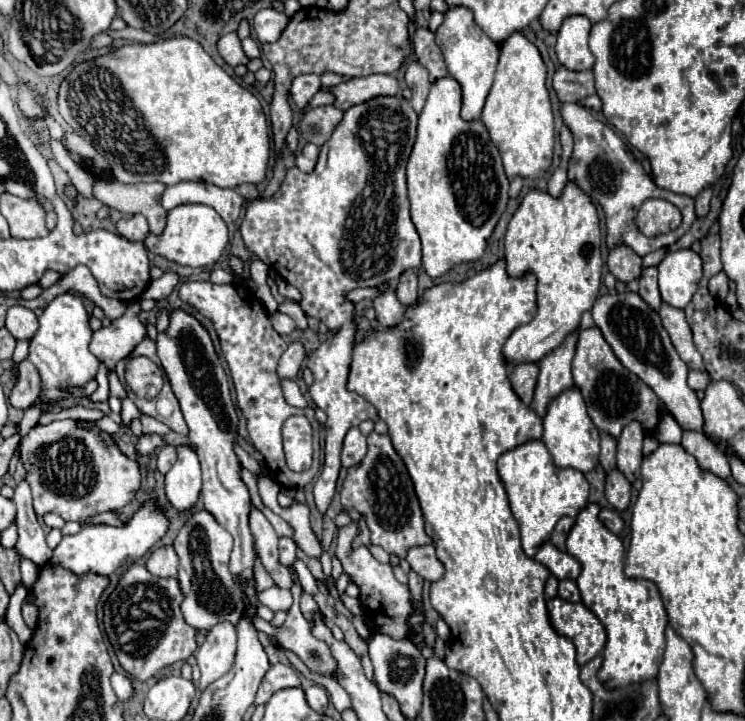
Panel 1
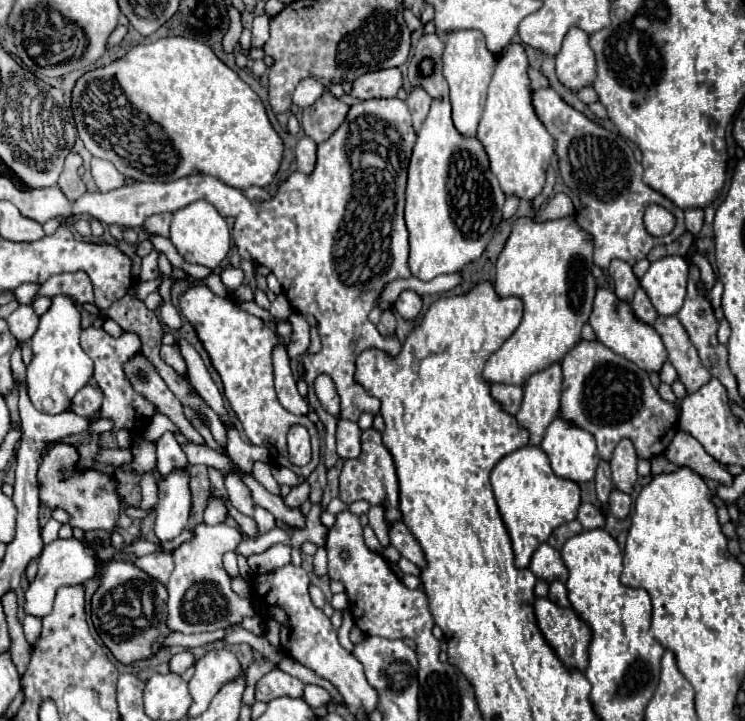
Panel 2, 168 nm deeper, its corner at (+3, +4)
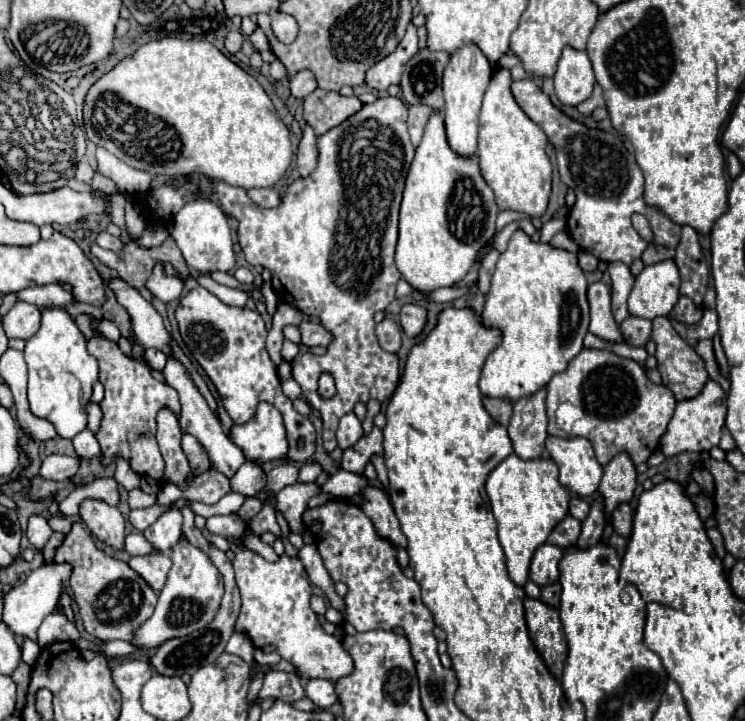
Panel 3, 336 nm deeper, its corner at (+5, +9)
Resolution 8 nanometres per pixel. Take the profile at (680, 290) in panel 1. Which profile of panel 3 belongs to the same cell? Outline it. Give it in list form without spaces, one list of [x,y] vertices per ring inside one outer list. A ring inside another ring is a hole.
[[[673,259],[647,265],[629,295],[629,313],[645,319],[669,315],[679,299],[681,277]]]

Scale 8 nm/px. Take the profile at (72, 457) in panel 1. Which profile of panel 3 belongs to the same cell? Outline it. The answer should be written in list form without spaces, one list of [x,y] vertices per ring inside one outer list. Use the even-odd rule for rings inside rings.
[[[85,499],[79,505],[79,517],[89,531],[107,545],[121,549],[125,539],[125,521],[117,507],[99,499]]]

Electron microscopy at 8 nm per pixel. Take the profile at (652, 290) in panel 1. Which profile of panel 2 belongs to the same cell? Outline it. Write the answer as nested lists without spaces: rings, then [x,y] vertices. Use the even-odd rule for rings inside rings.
[[[641,288],[635,292],[635,296],[633,296],[633,300],[631,300],[631,312],[637,316],[637,320],[641,320],[641,322],[645,322],[645,324],[649,324],[649,326],[655,324],[655,318],[657,318],[655,308],[651,306],[647,294],[643,294]]]

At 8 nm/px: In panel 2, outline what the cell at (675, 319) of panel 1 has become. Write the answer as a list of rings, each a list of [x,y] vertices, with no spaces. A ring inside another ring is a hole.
[[[659,316],[655,326],[657,334],[661,336],[665,350],[669,354],[669,362],[679,374],[679,382],[685,386],[687,394],[697,392],[703,384],[711,380],[709,370],[701,364],[695,346],[691,346],[687,332],[683,330],[681,322],[677,316]]]

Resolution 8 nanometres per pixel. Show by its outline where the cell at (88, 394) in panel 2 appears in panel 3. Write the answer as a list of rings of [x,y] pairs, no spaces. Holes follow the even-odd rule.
[[[89,401],[89,405],[87,405],[87,419],[89,419],[87,427],[89,427],[93,433],[99,429],[99,423],[101,423],[102,416],[101,407],[99,407],[95,401]]]

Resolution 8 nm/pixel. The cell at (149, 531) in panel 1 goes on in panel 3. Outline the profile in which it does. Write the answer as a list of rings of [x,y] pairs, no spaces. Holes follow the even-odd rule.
[[[45,561],[41,567],[37,567],[21,585],[13,587],[7,595],[5,595],[5,609],[3,609],[3,623],[17,635],[23,637],[31,637],[37,639],[37,627],[41,625],[41,621],[53,613],[57,599],[61,595],[61,587],[65,583],[69,583],[69,577],[73,573],[73,565],[69,565],[67,561],[57,563],[57,561]]]

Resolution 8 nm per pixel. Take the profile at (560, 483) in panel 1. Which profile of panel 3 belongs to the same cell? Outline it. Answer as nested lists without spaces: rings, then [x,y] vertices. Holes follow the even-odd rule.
[[[511,453],[503,459],[487,477],[485,491],[491,503],[491,511],[499,525],[499,543],[507,557],[509,577],[515,585],[527,583],[529,563],[539,545],[545,543],[551,529],[563,521],[569,511],[569,489],[563,487],[557,479],[557,465],[549,457],[539,459],[521,459]]]

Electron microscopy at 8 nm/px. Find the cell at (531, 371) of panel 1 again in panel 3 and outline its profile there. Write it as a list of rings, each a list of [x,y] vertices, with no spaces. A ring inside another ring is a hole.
[[[483,397],[483,405],[485,409],[491,413],[491,417],[495,421],[499,421],[501,425],[509,425],[511,413],[513,413],[513,405],[507,399],[493,399],[493,397]]]

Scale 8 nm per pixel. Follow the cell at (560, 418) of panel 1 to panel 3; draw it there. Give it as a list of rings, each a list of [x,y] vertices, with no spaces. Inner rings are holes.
[[[547,437],[545,449],[559,467],[559,481],[563,487],[583,497],[597,491],[603,477],[603,467],[597,463],[589,439]]]

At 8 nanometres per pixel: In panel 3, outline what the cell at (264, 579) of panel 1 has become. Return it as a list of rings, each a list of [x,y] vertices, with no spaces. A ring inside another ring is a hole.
[[[183,435],[181,443],[183,443],[183,451],[185,451],[187,459],[189,459],[191,471],[193,471],[195,475],[201,475],[201,473],[205,473],[207,469],[211,469],[211,461],[209,461],[205,449],[201,447],[201,443],[199,443],[193,435]]]

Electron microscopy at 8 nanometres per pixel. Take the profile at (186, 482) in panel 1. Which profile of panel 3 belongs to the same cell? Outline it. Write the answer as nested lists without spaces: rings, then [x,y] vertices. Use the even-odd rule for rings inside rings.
[[[171,503],[169,509],[151,527],[143,531],[143,535],[147,537],[147,541],[153,543],[155,549],[169,551],[171,547],[177,545],[181,537],[181,527],[183,527],[181,511],[179,507],[175,507],[175,503]]]

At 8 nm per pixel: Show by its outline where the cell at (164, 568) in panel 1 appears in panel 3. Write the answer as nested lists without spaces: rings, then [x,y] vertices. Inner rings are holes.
[[[153,553],[153,555],[143,555],[143,557],[131,557],[129,565],[155,589],[161,591],[165,581],[167,581],[167,573],[171,567],[171,559],[165,553]]]

